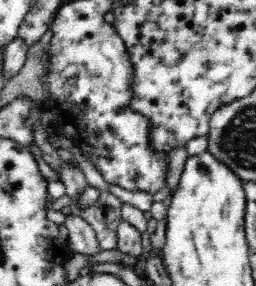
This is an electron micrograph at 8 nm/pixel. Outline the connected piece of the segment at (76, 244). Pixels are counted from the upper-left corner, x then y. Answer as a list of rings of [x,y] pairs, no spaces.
[[[70,212],[65,218],[64,233],[69,235],[68,247],[74,253],[94,256],[102,251],[96,231],[90,223]]]

